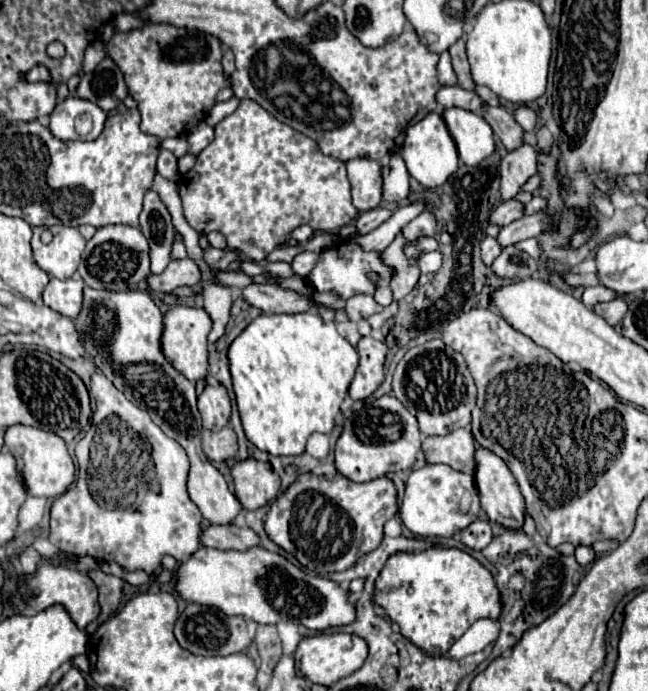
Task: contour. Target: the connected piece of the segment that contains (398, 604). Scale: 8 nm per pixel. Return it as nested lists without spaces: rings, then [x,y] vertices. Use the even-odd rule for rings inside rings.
[[[448,547],[392,555],[376,579],[374,599],[400,625],[400,633],[430,657],[446,655],[478,619],[500,619],[504,607],[494,575],[466,551]]]

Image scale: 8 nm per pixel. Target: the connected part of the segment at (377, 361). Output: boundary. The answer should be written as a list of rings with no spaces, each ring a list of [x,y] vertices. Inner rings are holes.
[[[362,337],[356,349],[360,355],[360,365],[350,383],[348,395],[354,401],[364,401],[384,383],[384,361],[388,347],[372,337]]]

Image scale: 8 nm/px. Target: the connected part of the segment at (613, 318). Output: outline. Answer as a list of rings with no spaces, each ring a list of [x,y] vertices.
[[[616,297],[616,299],[608,301],[608,303],[598,303],[598,305],[596,305],[596,313],[598,313],[602,319],[606,319],[608,325],[618,325],[618,323],[622,321],[626,309],[628,309],[628,305],[626,305],[620,297]]]

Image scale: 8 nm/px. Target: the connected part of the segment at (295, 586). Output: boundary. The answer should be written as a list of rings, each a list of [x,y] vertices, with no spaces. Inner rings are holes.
[[[200,547],[178,567],[176,589],[186,601],[218,607],[228,617],[240,615],[262,625],[290,621],[312,631],[326,631],[328,627],[342,627],[356,621],[356,603],[350,601],[346,589],[330,579],[302,573],[288,559],[264,547],[248,551]]]

